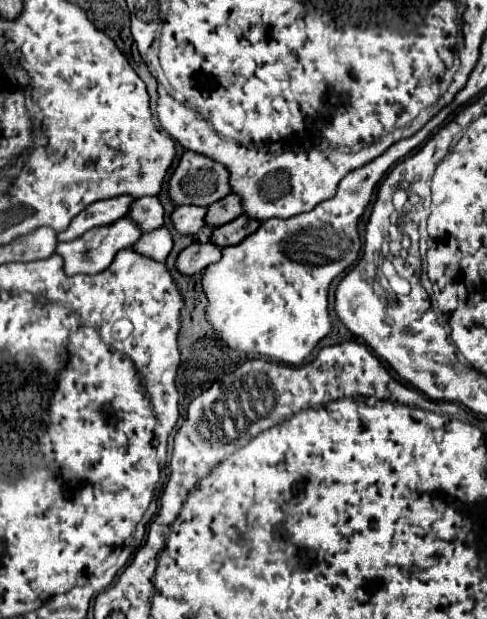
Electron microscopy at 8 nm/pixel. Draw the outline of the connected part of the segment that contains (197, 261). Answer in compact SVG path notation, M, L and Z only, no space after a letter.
M193 243L187 249L183 249L177 257L177 269L183 275L195 275L201 273L211 263L217 263L221 259L221 247L215 243Z

